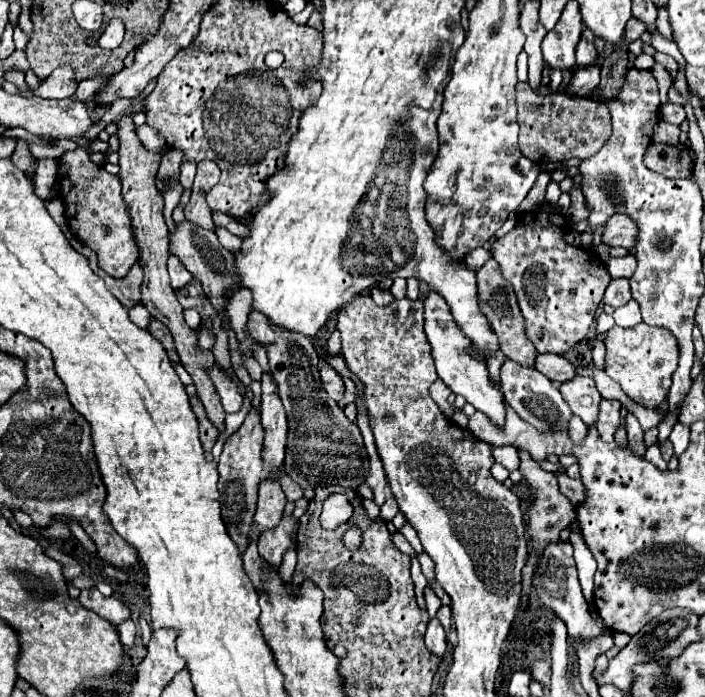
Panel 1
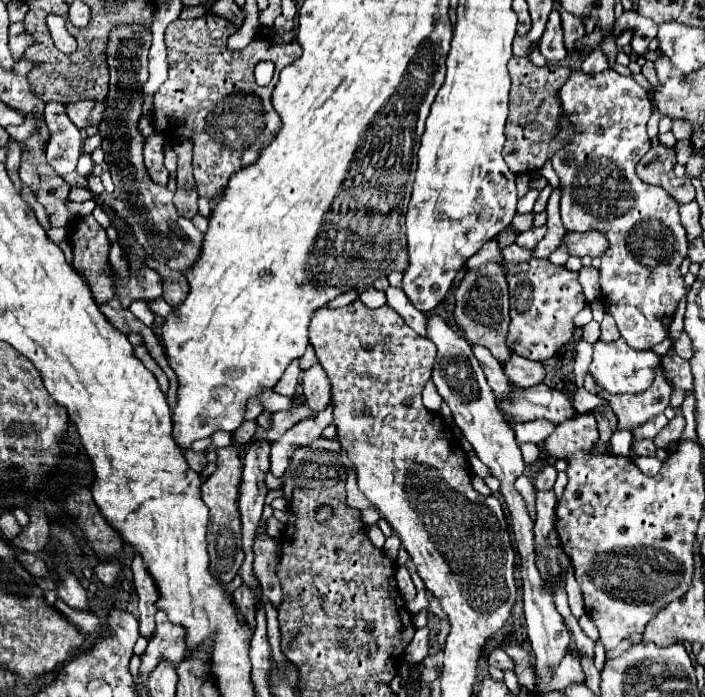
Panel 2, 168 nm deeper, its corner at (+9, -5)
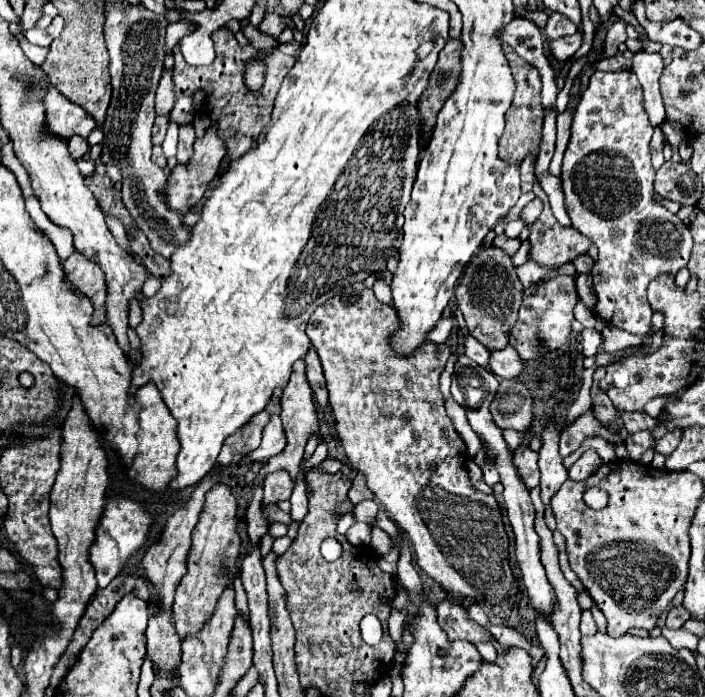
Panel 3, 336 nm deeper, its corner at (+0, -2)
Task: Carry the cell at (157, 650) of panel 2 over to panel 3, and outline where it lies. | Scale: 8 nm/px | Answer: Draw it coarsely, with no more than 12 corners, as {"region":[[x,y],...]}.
{"region":[[205,494],[175,590],[181,638],[197,634],[241,560],[235,494]]}

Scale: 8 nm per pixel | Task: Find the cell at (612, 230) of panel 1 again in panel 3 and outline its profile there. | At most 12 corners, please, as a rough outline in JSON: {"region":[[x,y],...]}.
{"region":[[537,180],[532,191],[545,202],[529,234],[533,260],[563,266],[587,254],[591,238],[565,228],[551,214]]}

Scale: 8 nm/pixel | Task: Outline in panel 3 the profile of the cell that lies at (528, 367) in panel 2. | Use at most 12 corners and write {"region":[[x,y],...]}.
{"region":[[513,346],[491,352],[489,368],[497,378],[515,380],[527,364]]}

